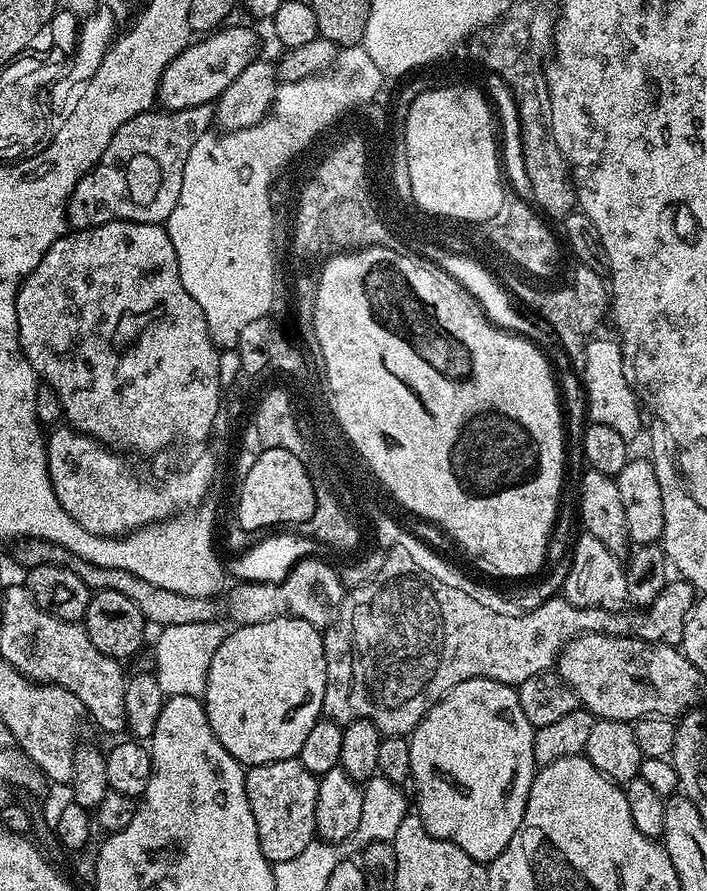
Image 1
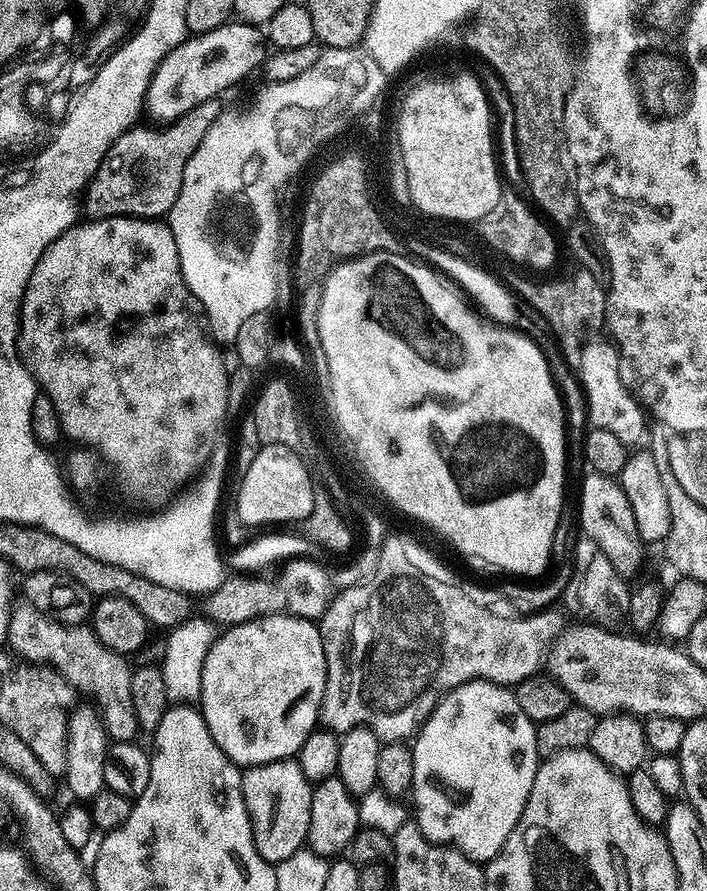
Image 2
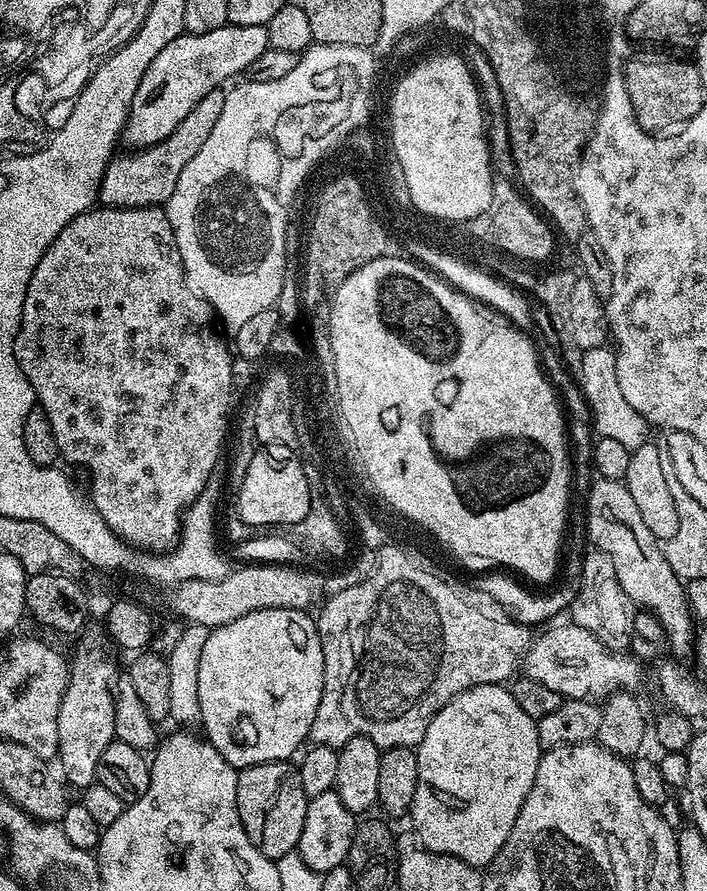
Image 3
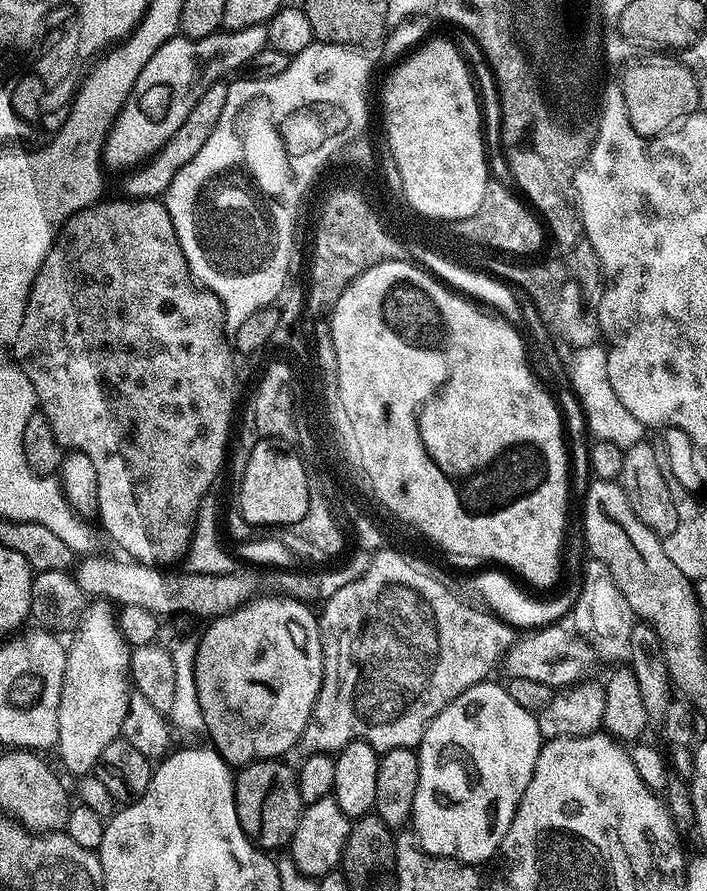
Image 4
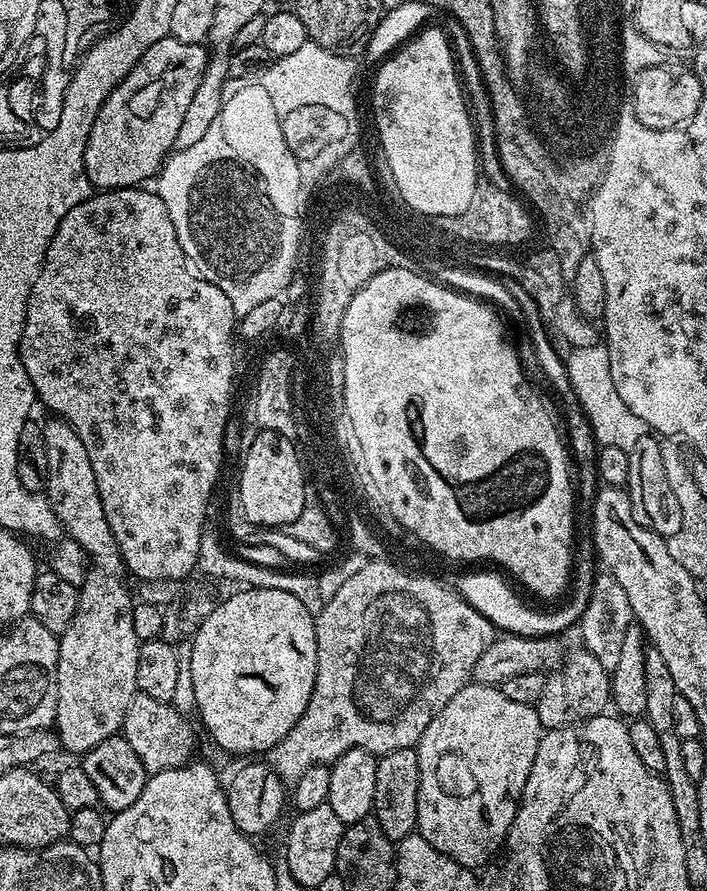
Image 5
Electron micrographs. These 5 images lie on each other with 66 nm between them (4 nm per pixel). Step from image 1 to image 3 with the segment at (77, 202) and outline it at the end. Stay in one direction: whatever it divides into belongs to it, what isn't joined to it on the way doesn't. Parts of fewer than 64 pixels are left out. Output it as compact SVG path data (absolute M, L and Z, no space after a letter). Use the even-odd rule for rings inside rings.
M223 87L210 90L210 94L206 94L206 98L202 98L202 102L198 102L198 106L194 106L194 110L190 110L182 122L178 122L174 134L162 142L128 154L132 156L113 155L100 183L99 203L106 208L155 208L167 205L170 194L174 194L174 186L178 186L182 170L186 170L190 158L202 150L206 138L210 138L210 130L214 130L214 125L218 123L222 106L226 106L224 94Z

